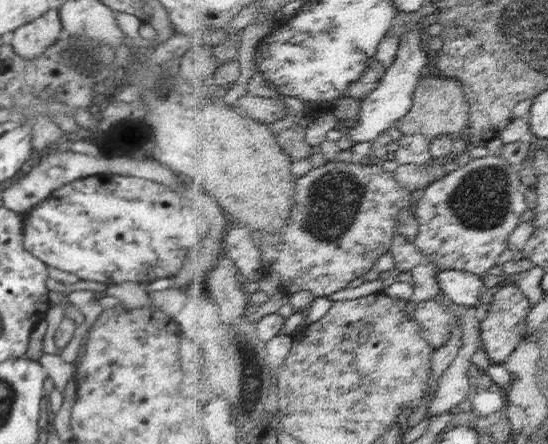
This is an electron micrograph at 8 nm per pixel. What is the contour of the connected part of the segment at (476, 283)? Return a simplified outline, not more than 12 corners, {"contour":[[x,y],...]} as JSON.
{"contour":[[439,271],[441,289],[460,308],[479,306],[483,277]]}

